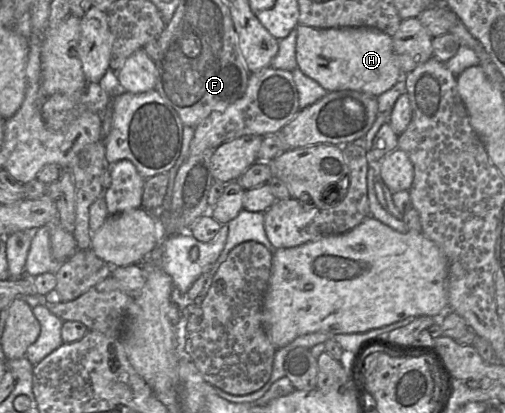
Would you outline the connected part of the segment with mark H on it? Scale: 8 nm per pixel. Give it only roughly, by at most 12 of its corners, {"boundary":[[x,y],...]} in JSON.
{"boundary":[[298,24],[296,61],[328,92],[378,97],[402,77],[372,27]]}

